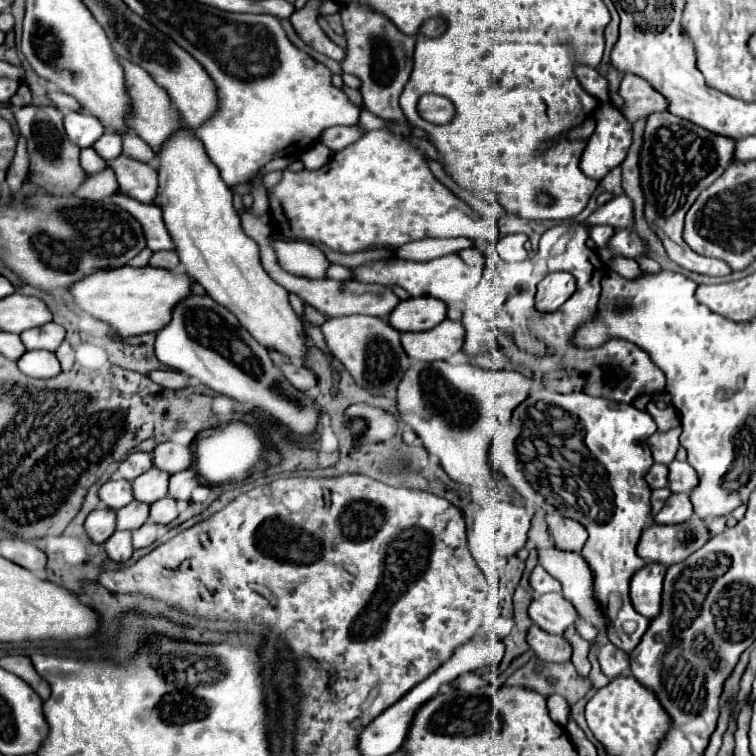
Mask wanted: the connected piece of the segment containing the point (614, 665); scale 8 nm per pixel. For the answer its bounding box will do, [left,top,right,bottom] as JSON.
[598,642,628,678]

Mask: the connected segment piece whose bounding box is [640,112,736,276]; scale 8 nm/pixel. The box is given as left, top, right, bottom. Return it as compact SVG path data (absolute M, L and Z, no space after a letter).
M658 112L648 116L642 158L640 158L648 224L652 226L652 230L656 230L656 234L660 234L660 240L664 242L668 256L676 264L706 276L726 276L732 272L732 268L722 260L700 256L688 248L688 244L682 240L684 216L698 198L698 194L724 174L724 170L734 158L734 146L736 140L728 136L712 134L670 112Z

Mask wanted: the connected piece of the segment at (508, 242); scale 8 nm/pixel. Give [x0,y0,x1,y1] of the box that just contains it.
[496,234,528,262]

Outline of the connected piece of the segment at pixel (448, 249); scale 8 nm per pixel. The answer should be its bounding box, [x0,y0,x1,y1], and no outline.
[396,238,472,260]

